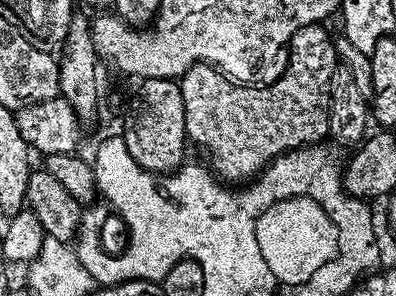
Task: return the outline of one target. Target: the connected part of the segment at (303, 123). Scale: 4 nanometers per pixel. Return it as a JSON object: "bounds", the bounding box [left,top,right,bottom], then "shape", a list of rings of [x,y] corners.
{"bounds":[178,23,338,185],"shape":[[[311,23],[302,29],[298,29],[298,33],[294,33],[291,43],[286,48],[286,57],[288,55],[288,64],[284,67],[284,72],[273,81],[269,87],[265,85],[245,85],[243,83],[234,83],[227,75],[222,74],[216,67],[211,67],[209,63],[195,63],[185,75],[180,76],[178,82],[182,89],[182,105],[186,105],[186,133],[191,142],[196,142],[206,154],[212,158],[210,167],[213,172],[225,184],[228,185],[244,185],[256,178],[273,159],[277,159],[279,155],[284,155],[288,151],[295,151],[297,147],[311,147],[320,145],[329,138],[328,130],[328,110],[330,109],[330,77],[334,73],[334,69],[338,65],[338,56],[336,54],[336,45],[333,36],[328,36],[327,26],[319,23]]]}

